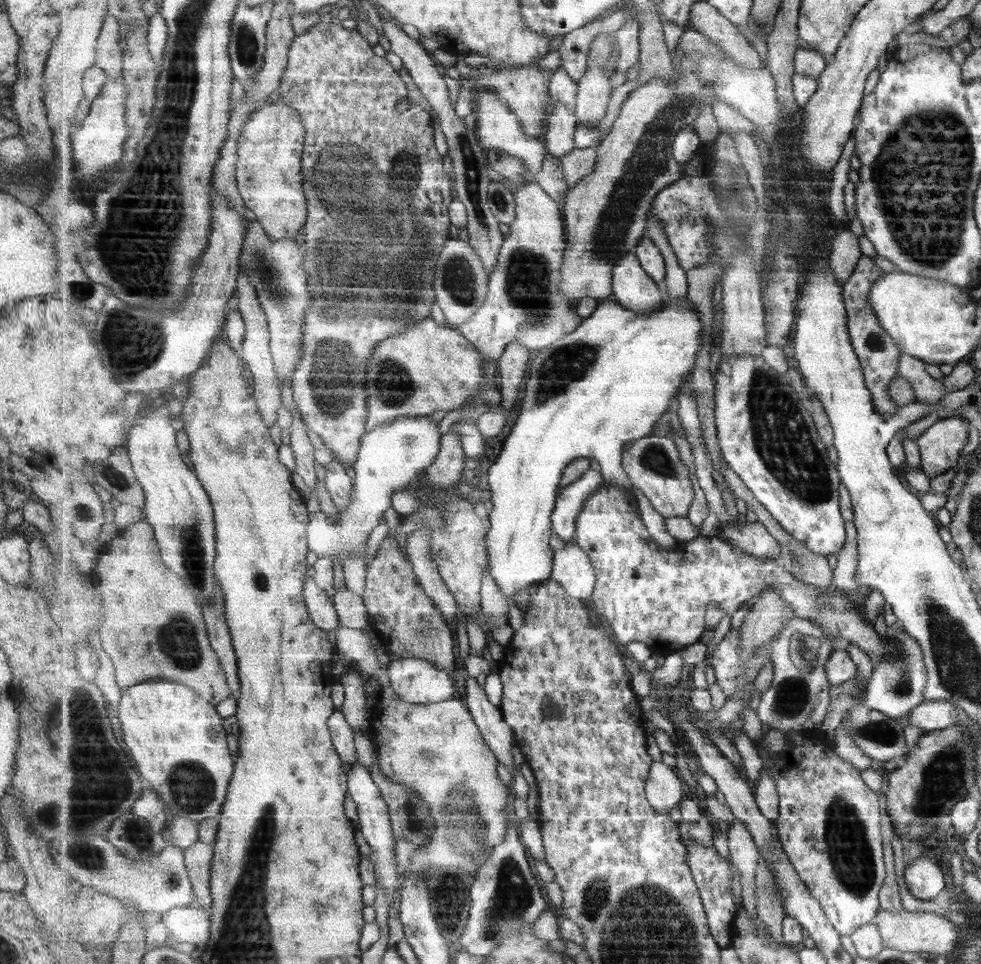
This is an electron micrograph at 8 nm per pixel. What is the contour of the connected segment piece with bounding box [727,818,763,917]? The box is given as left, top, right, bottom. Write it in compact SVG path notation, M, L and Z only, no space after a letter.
M740 818L734 819L727 835L730 861L742 888L742 906L749 917L753 917L758 912L757 867L763 862L763 856L747 825Z

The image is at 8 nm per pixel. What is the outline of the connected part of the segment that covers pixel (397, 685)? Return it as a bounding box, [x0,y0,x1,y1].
[389,658,454,704]

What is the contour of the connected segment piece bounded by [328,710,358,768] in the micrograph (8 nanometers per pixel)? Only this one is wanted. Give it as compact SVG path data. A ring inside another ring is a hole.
M335 712L328 722L328 727L332 732L332 741L336 745L337 752L340 753L341 760L344 761L345 768L351 768L357 762L357 746L355 746L355 732L343 712Z

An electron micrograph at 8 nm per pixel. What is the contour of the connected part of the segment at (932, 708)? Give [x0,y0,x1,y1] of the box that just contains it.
[903,700,957,732]

